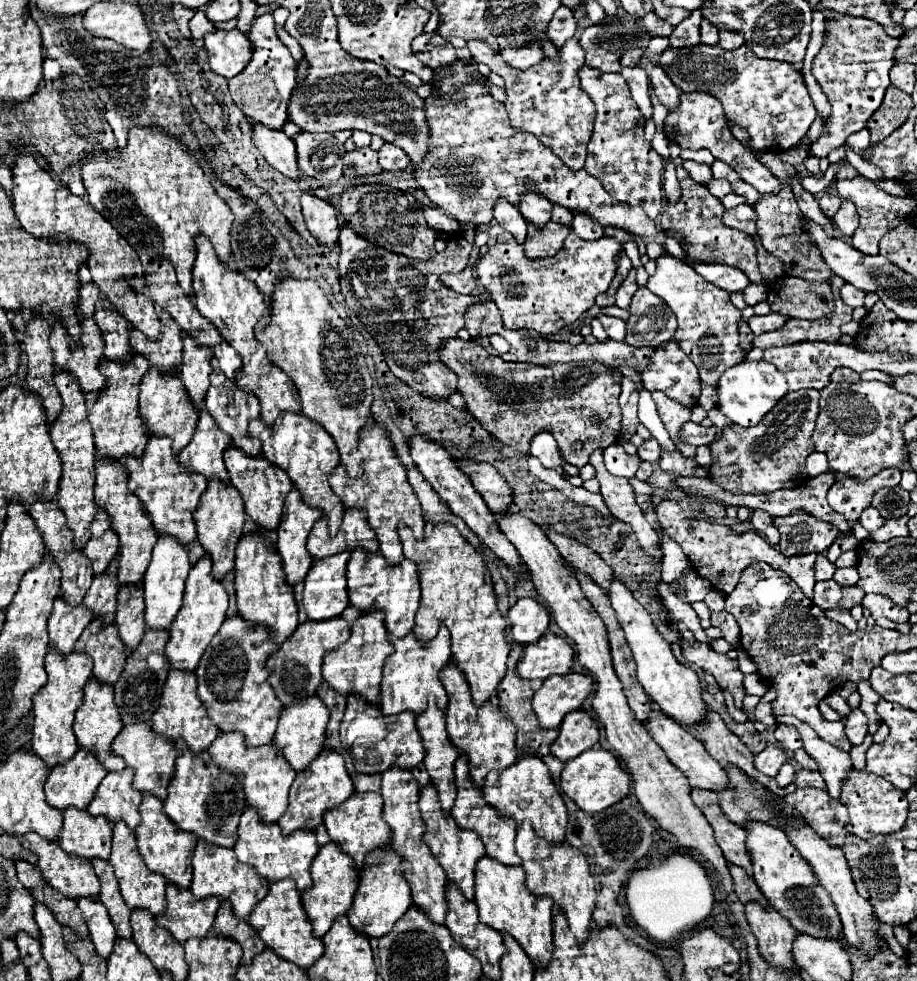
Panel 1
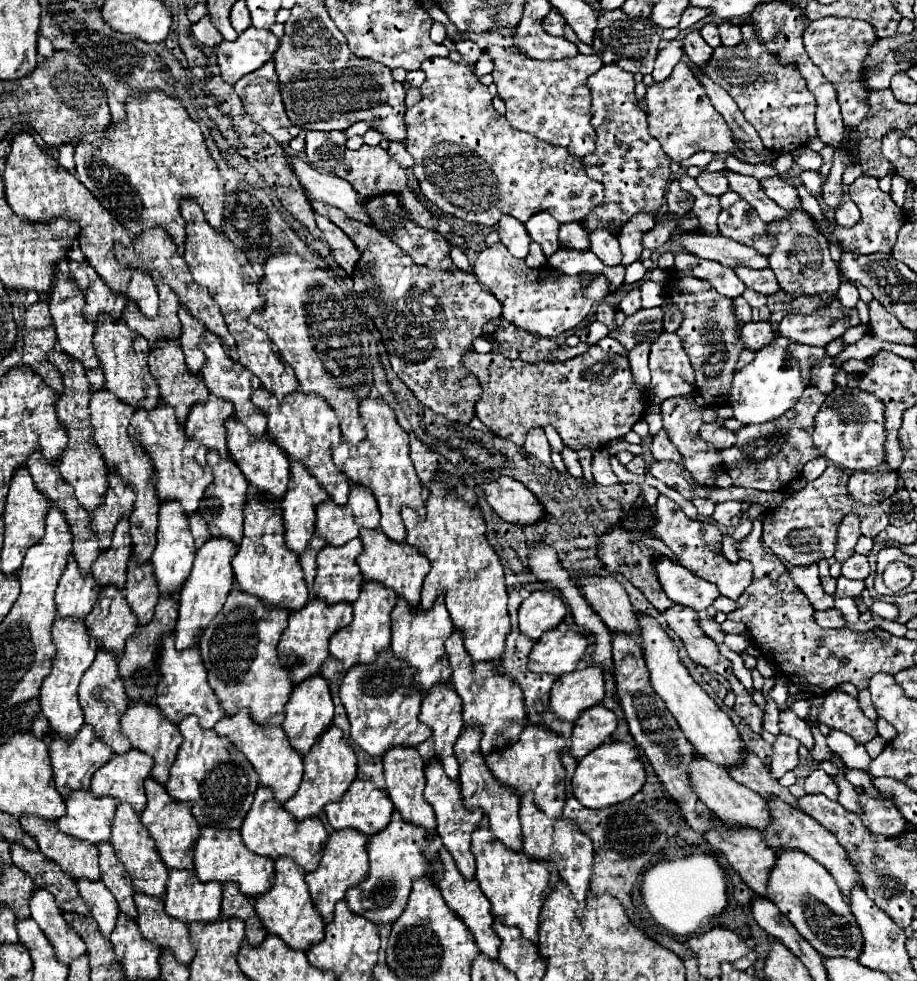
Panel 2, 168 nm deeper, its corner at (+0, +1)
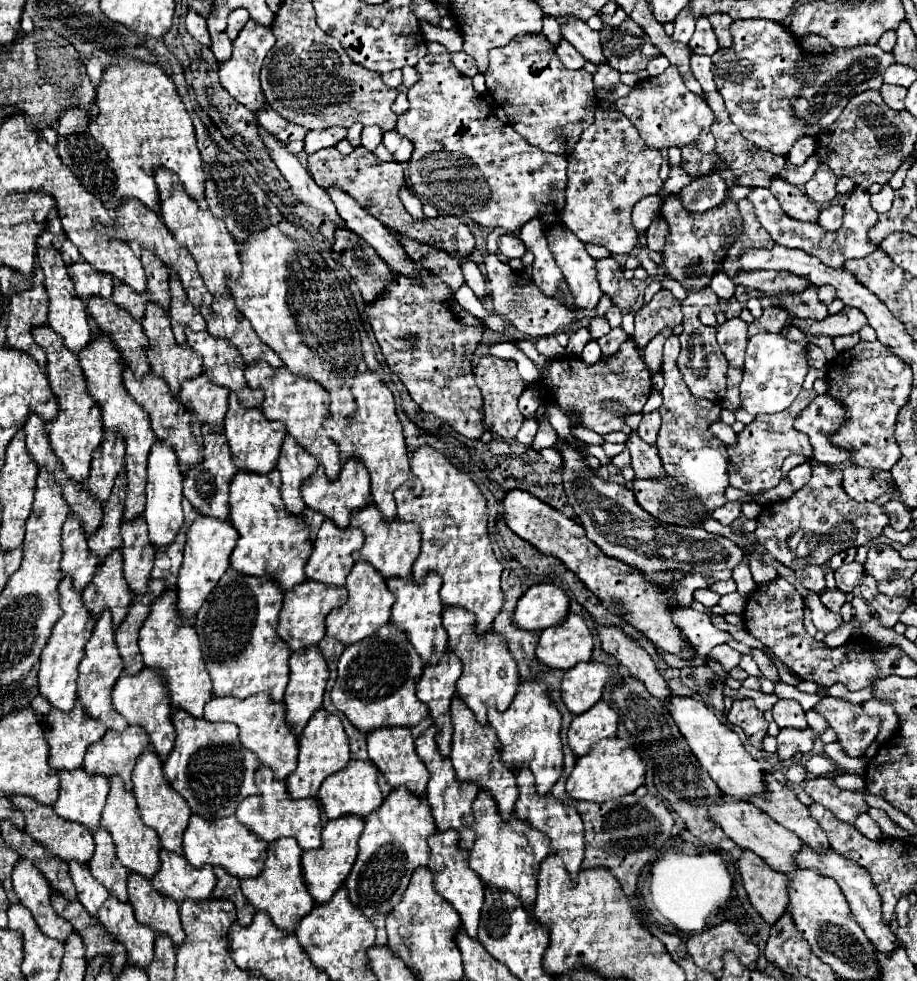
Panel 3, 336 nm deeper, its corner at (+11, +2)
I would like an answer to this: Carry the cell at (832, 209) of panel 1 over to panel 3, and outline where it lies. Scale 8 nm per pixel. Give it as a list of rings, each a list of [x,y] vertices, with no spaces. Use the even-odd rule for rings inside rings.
[[[821,164],[817,168],[817,172],[813,174],[813,178],[805,184],[805,192],[813,202],[829,204],[837,196],[835,184],[837,184],[837,176],[833,174],[833,170],[829,170],[829,166]]]

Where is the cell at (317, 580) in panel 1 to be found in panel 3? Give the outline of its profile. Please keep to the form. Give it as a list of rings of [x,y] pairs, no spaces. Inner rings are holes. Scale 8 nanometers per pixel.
[[[323,522],[317,540],[313,544],[313,554],[305,566],[309,580],[325,586],[345,586],[345,578],[353,568],[351,554],[361,550],[363,534],[357,528],[337,530],[333,522]]]

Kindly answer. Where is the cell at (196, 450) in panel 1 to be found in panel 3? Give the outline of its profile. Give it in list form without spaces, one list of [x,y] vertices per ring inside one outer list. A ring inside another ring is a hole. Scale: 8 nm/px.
[[[203,374],[193,382],[183,382],[179,392],[181,402],[193,416],[191,422],[199,426],[211,426],[211,432],[215,434],[223,432],[227,396],[229,390],[225,390],[223,386],[213,386]]]

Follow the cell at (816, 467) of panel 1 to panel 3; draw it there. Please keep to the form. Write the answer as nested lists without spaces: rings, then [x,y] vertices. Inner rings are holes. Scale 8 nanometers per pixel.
[[[803,462],[803,464],[795,466],[787,476],[789,476],[793,488],[799,490],[799,488],[805,486],[805,484],[809,482],[809,478],[811,478],[811,464],[809,464],[809,462]]]

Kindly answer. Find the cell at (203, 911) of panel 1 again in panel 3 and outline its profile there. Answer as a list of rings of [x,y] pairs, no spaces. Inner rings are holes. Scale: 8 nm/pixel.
[[[161,850],[161,868],[153,876],[151,884],[165,898],[171,898],[181,904],[187,898],[197,902],[209,900],[216,881],[213,870],[209,870],[207,866],[205,870],[193,870],[185,862],[185,856],[165,854]]]

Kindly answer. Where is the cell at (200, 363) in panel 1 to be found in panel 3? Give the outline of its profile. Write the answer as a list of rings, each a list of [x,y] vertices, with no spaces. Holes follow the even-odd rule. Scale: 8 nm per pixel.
[[[171,272],[169,288],[171,288],[171,312],[169,312],[171,328],[173,328],[177,344],[185,346],[187,344],[185,328],[191,328],[193,332],[205,330],[205,320],[203,320],[201,312],[191,306],[181,282],[177,282],[177,278],[173,278],[173,272]]]

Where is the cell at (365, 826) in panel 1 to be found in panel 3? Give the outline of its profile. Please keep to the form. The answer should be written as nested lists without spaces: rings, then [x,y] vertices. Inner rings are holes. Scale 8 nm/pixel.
[[[351,760],[341,772],[325,778],[325,782],[319,788],[319,800],[329,820],[337,820],[341,816],[359,816],[359,818],[369,816],[383,802],[381,790],[377,786],[377,768],[371,762]]]

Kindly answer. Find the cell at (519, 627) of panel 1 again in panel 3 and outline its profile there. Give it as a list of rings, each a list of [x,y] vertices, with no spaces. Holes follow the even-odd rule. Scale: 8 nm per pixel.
[[[535,584],[517,602],[513,624],[527,632],[539,632],[565,620],[569,608],[567,594],[555,584]]]

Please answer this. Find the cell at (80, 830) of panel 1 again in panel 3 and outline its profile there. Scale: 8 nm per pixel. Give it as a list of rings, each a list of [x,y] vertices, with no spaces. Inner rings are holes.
[[[83,768],[73,770],[73,774],[59,774],[59,780],[59,798],[53,804],[55,814],[85,826],[89,832],[95,832],[101,822],[109,780],[89,778]]]

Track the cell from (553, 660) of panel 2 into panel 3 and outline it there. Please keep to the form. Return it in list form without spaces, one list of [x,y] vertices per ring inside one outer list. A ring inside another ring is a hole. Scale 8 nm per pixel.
[[[569,614],[561,626],[545,628],[541,632],[535,656],[537,662],[569,670],[579,662],[591,660],[593,636],[581,616]]]

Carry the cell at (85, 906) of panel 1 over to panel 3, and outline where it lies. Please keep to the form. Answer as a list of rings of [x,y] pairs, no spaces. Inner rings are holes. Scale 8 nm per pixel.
[[[69,862],[69,874],[77,888],[77,900],[85,906],[91,916],[97,916],[99,908],[109,898],[109,892],[95,878],[91,878],[87,866],[77,866],[77,862]]]

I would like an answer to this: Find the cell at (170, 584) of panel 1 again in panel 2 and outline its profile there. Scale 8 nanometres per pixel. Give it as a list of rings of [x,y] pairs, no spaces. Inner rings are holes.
[[[162,503],[160,511],[158,511],[156,549],[154,549],[154,555],[152,555],[154,575],[156,575],[162,597],[174,597],[176,595],[176,589],[180,589],[182,583],[190,575],[194,555],[196,555],[196,547],[194,547],[194,537],[190,533],[188,515],[184,515],[184,509],[180,507],[180,503]]]

